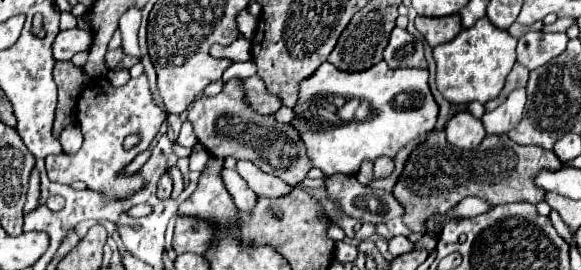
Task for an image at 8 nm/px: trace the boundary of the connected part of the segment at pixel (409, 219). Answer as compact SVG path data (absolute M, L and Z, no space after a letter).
M431 131L427 141L423 141L409 157L403 175L399 177L393 195L405 209L403 223L411 231L423 231L421 225L425 217L433 213L443 213L457 205L465 197L479 197L489 201L491 207L513 201L539 203L545 201L547 191L535 185L535 179L543 169L557 171L563 163L553 151L535 145L519 145L507 135L487 135L477 149L457 149L447 143L443 131Z

